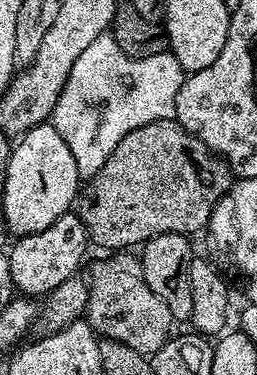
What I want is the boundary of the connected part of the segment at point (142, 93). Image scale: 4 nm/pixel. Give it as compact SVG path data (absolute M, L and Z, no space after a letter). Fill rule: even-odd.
M110 33L96 37L72 65L68 81L54 106L52 122L64 137L64 145L76 157L78 174L89 181L112 157L116 145L124 141L128 133L148 125L152 121L174 118L176 93L184 78L182 67L164 50L156 56L133 59L121 51Z

